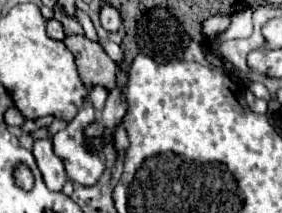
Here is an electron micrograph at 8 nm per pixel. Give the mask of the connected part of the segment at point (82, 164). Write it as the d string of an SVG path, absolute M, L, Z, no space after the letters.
M85 101L79 107L77 115L69 121L69 125L53 137L55 155L61 157L69 179L73 183L85 185L85 187L95 185L105 169L103 159L85 147L83 129L91 121L95 121L95 109L93 109L91 101Z

